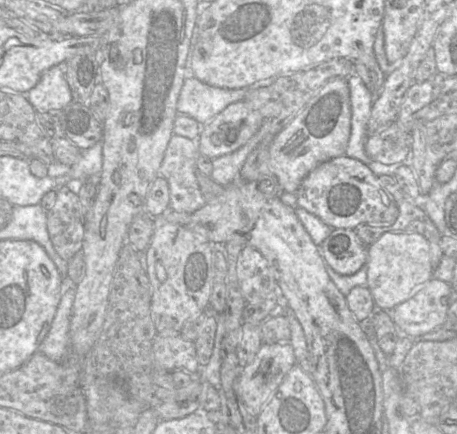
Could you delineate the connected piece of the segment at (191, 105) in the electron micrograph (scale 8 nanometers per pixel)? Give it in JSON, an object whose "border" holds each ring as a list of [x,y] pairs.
{"border":[[[188,75],[178,97],[176,109],[178,114],[188,115],[205,125],[230,104],[243,100],[247,89],[214,87]]]}

